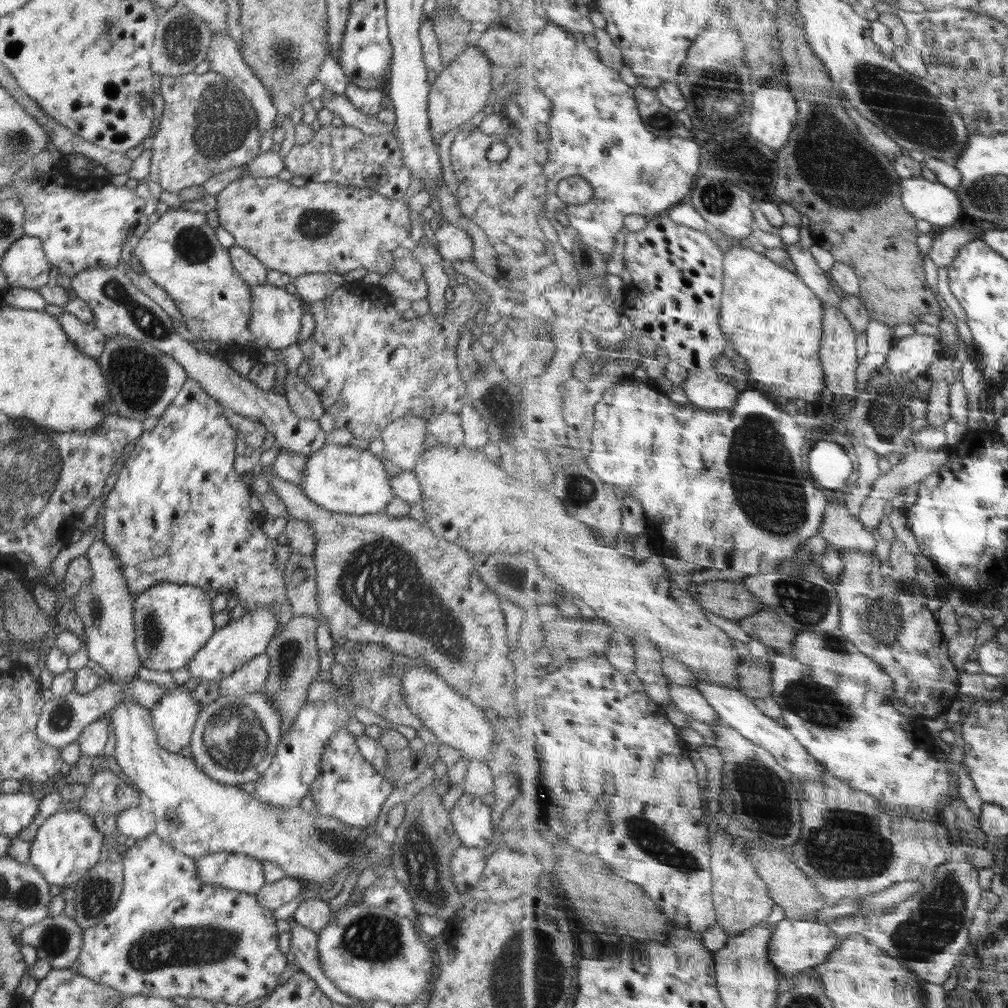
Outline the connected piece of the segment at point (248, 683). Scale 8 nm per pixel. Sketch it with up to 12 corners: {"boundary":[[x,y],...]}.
{"boundary":[[269,656],[250,659],[220,683],[220,697],[261,692]]}

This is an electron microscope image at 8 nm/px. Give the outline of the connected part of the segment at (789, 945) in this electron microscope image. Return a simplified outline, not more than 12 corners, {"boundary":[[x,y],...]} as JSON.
{"boundary":[[814,918],[777,924],[769,955],[793,989],[841,937]]}

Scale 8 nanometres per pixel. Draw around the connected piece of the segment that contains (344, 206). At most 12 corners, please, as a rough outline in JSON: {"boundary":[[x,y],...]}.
{"boundary":[[243,173],[219,225],[292,278],[385,276],[410,236],[374,189]]}

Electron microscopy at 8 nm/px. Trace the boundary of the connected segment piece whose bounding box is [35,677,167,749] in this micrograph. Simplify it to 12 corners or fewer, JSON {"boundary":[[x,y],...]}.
{"boundary":[[137,677],[53,696],[35,730],[61,749],[124,697],[150,711],[166,688]]}

